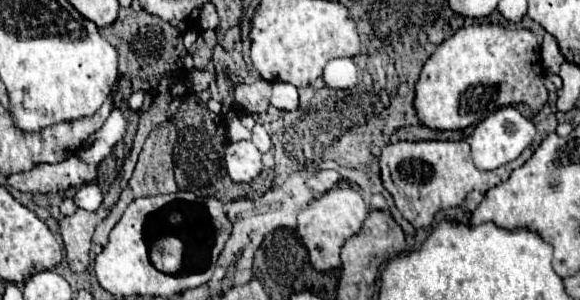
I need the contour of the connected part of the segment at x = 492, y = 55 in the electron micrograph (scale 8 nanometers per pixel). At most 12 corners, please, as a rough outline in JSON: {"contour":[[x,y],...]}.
{"contour":[[469,25],[415,83],[431,129],[547,103],[529,29]]}

